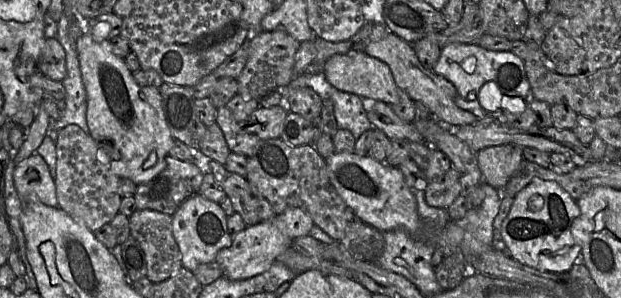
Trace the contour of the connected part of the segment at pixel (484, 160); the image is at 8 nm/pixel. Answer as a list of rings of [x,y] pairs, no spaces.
[[[513,144],[487,147],[476,153],[476,159],[482,181],[500,190],[520,167],[522,147]]]

